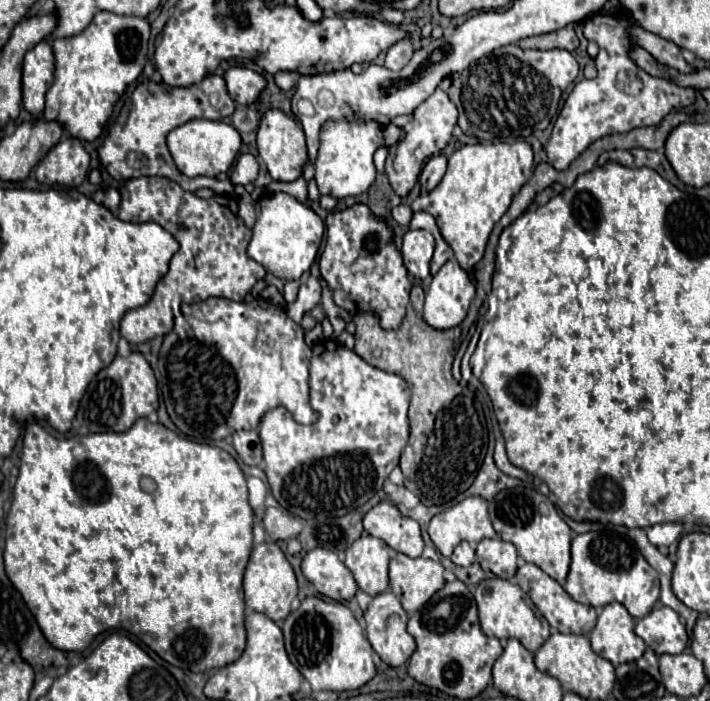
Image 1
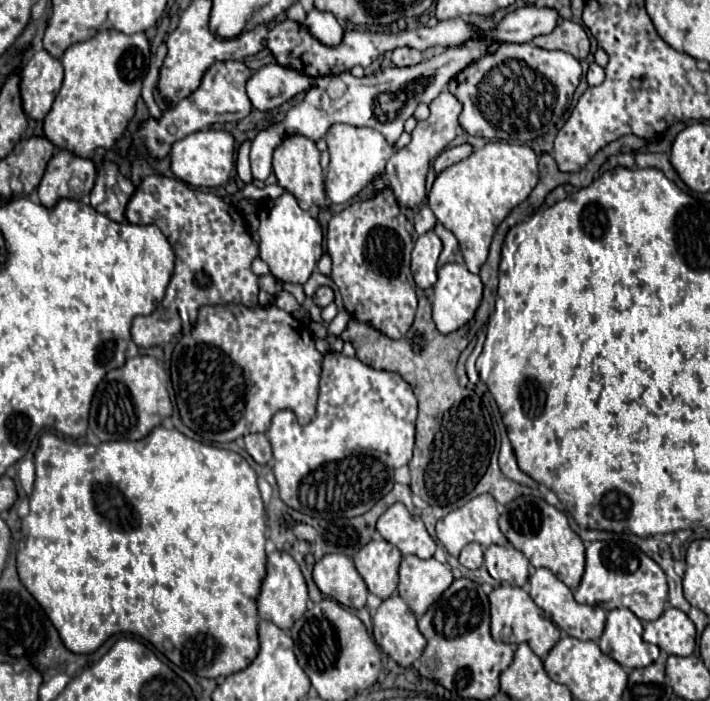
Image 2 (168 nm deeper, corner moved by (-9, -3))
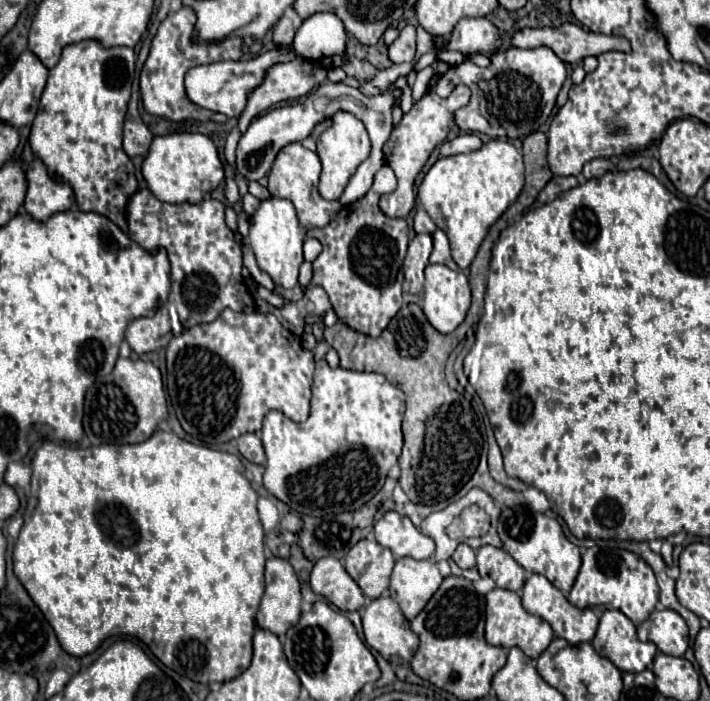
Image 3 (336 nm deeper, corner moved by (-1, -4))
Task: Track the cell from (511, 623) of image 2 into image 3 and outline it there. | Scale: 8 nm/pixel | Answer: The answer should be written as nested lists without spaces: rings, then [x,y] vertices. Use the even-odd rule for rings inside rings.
[[[494,588],[492,592],[486,594],[485,598],[485,639],[488,644],[502,646],[502,648],[518,646],[526,656],[538,658],[548,648],[548,644],[554,640],[554,632],[552,632],[550,624],[538,616],[528,614],[516,592],[504,590],[504,588]]]

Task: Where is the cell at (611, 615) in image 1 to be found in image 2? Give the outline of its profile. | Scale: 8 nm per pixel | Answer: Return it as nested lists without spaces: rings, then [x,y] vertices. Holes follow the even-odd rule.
[[[626,607],[612,609],[608,613],[598,645],[602,653],[610,655],[626,669],[648,667],[660,655],[656,645],[650,645],[642,639],[642,621]]]

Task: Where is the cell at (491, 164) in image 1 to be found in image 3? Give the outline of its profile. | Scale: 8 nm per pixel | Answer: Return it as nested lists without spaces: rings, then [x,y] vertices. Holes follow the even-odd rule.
[[[492,140],[486,142],[480,150],[438,158],[418,188],[418,200],[432,222],[446,232],[454,262],[460,268],[466,268],[474,260],[484,236],[488,234],[488,228],[518,198],[522,186],[522,154],[508,142]]]

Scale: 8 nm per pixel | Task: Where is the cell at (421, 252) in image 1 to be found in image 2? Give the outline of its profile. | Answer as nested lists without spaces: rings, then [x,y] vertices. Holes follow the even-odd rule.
[[[434,231],[418,237],[411,254],[411,272],[418,287],[428,289],[437,281],[438,255],[442,253],[442,241]]]

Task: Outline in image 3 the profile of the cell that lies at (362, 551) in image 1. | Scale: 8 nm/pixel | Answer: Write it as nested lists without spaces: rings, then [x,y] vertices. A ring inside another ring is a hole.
[[[364,538],[350,548],[344,558],[344,568],[362,588],[362,592],[374,600],[388,588],[394,556],[376,540]]]

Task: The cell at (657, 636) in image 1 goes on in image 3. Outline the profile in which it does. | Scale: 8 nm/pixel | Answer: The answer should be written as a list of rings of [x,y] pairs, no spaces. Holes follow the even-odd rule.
[[[654,610],[646,622],[638,626],[642,642],[654,642],[668,656],[684,656],[688,648],[688,626],[674,610]]]

